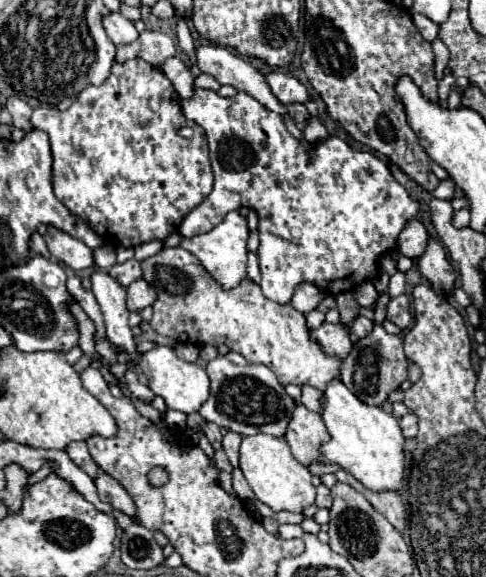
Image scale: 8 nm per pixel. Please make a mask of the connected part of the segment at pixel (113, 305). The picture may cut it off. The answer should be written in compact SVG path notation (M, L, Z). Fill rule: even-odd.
M103 269L93 271L91 285L93 285L93 295L105 317L107 339L117 347L123 347L123 351L135 351L135 339L131 327L127 325L129 311L125 307L125 295L127 295L125 287L119 285Z

